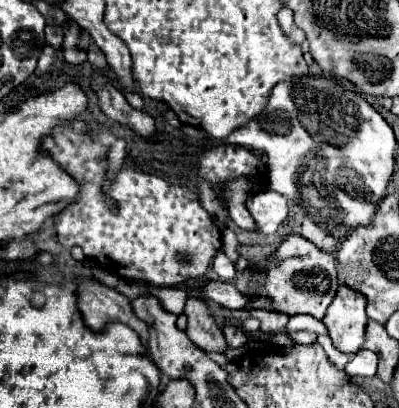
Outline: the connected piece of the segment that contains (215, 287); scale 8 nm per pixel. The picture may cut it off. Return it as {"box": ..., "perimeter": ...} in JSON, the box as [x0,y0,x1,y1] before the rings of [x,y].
{"box":[200,282,250,310],"perimeter":[[[210,282],[206,284],[206,288],[200,290],[200,294],[218,302],[220,306],[228,310],[242,310],[242,308],[248,308],[250,304],[246,294],[242,294],[240,290],[236,290],[236,286],[226,284],[226,282]]]}

